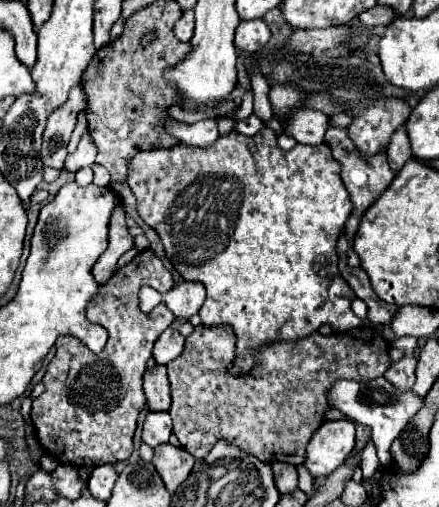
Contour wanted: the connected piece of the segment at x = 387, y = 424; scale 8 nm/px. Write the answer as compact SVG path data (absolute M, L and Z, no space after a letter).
M375 378L375 380L369 380L369 382L339 380L333 386L333 390L329 392L329 400L331 400L331 406L339 408L351 422L371 426L371 430L373 430L371 440L377 446L379 462L385 464L385 466L389 466L393 462L393 458L389 454L391 442L399 436L399 432L403 432L403 428L415 418L415 414L423 406L421 396L415 396L415 392L411 392L411 390L399 392L399 388L389 384L385 378Z

